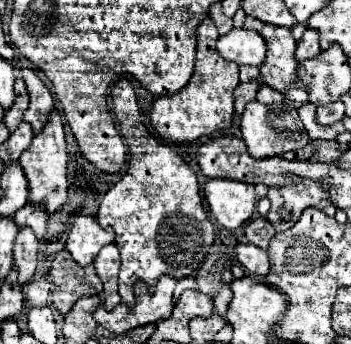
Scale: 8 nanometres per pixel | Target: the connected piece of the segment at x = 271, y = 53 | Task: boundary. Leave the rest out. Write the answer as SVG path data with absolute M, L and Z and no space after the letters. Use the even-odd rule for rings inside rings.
M246 18L246 28L260 32L260 36L266 40L266 60L260 66L262 82L278 92L284 94L284 104L292 108L300 108L308 102L306 90L296 80L296 66L294 60L296 52L296 40L290 32L290 28L278 28L272 24L258 22L254 18ZM248 22L254 22L254 26L248 26Z

